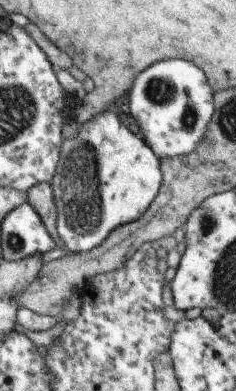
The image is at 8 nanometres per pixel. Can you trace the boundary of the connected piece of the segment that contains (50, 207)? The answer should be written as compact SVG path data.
M41 182L33 186L27 193L27 202L41 215L43 222L46 224L46 228L53 235L54 242L58 244L58 248L65 250L66 244L62 242L62 238L58 236L58 230L56 230L56 204L54 194L52 194L52 186L50 183Z

